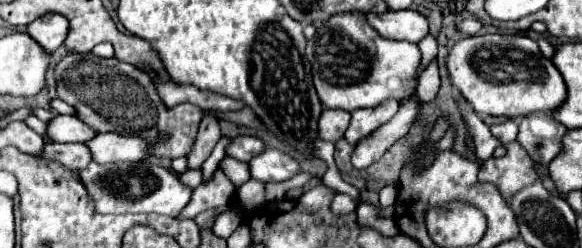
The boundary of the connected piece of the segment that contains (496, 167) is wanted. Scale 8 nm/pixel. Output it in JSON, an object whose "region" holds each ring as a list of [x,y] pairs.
{"region":[[[508,143],[508,153],[500,159],[488,159],[484,161],[480,169],[480,179],[488,179],[500,187],[500,193],[504,193],[506,199],[510,199],[520,187],[534,183],[538,179],[534,171],[534,161],[530,155],[520,147],[520,143]]]}

